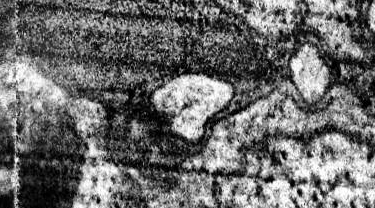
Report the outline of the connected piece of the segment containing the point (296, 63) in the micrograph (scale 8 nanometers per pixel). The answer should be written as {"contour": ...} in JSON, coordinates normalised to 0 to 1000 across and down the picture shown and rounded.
{"contour":[[[805,207],[800,236],[773,274],[773,380],[821,505],[853,486],[880,418],[880,370],[880,322],[837,207]]]}

